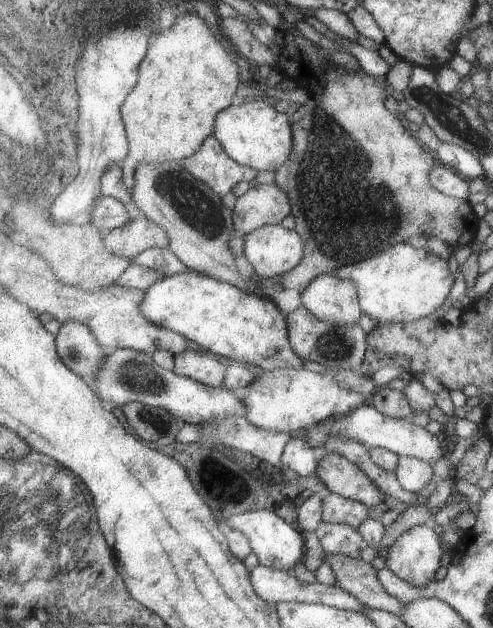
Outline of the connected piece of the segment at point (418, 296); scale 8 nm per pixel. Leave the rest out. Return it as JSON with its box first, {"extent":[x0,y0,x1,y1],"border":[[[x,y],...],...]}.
{"extent":[335,242,454,323],"border":[[[399,242],[389,250],[375,254],[373,258],[335,269],[335,278],[351,280],[357,286],[363,312],[378,322],[407,323],[425,318],[441,308],[453,286],[454,273],[449,270],[446,256],[428,248],[414,248],[408,242]]]}

